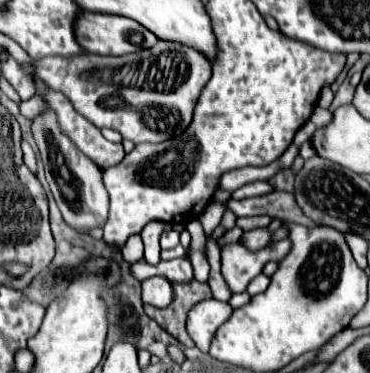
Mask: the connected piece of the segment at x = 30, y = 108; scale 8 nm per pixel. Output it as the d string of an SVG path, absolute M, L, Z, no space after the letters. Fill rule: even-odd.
M32 97L32 99L28 99L28 101L22 101L20 103L20 113L24 115L24 117L28 117L28 119L34 119L36 115L40 115L42 113L42 109L44 109L46 105L38 99L38 97Z

